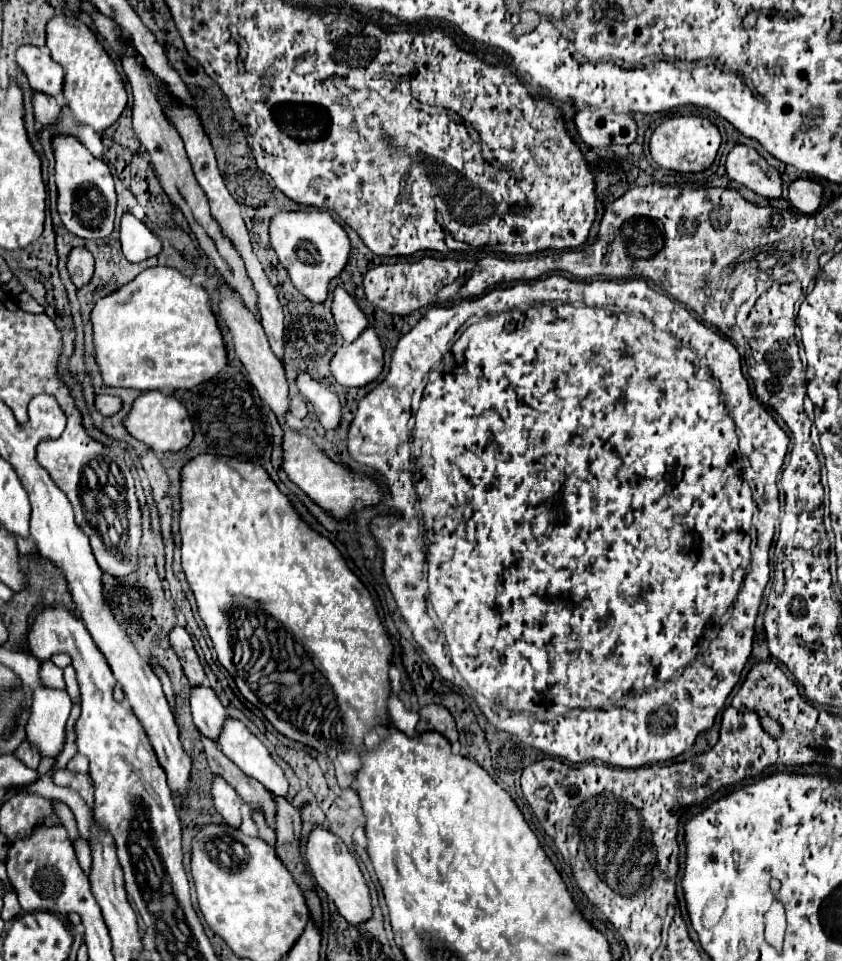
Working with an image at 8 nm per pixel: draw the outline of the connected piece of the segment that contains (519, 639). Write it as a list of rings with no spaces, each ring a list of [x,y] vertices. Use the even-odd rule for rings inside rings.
[[[554,274],[554,276],[548,276],[548,278],[542,278],[542,280],[534,280],[534,282],[520,282],[520,284],[514,284],[514,286],[510,286],[510,288],[496,288],[496,290],[492,290],[492,292],[490,292],[490,294],[484,294],[484,296],[480,296],[480,298],[472,298],[472,300],[462,300],[462,302],[458,302],[458,304],[454,304],[454,306],[448,306],[448,308],[442,308],[442,306],[440,306],[440,308],[430,308],[430,310],[428,310],[428,312],[426,312],[426,314],[424,314],[424,316],[422,316],[422,318],[420,318],[420,320],[418,320],[418,324],[416,324],[416,326],[414,326],[414,328],[412,328],[412,330],[410,330],[410,332],[408,332],[408,334],[404,334],[404,336],[402,336],[402,338],[400,338],[400,340],[398,340],[398,344],[396,344],[396,348],[394,348],[394,352],[392,352],[392,360],[390,360],[390,370],[388,370],[388,374],[386,374],[386,378],[384,378],[384,380],[382,380],[382,382],[380,382],[380,384],[376,384],[376,386],[374,386],[374,388],[372,388],[372,390],[370,390],[370,392],[368,392],[368,394],[366,394],[366,396],[364,396],[364,398],[362,398],[362,400],[360,400],[360,402],[358,402],[358,410],[356,410],[356,416],[354,416],[354,420],[352,420],[352,424],[350,424],[350,428],[348,428],[348,452],[350,452],[350,456],[352,456],[352,458],[354,458],[354,460],[356,460],[356,462],[358,462],[358,464],[364,464],[364,466],[370,466],[370,468],[374,468],[374,470],[376,470],[376,472],[380,472],[380,474],[382,474],[382,478],[384,478],[384,480],[388,480],[388,488],[390,488],[390,494],[391,494],[391,498],[392,498],[392,510],[394,510],[394,512],[390,512],[390,514],[384,514],[384,516],[376,516],[376,518],[372,518],[372,522],[370,522],[370,532],[372,532],[372,536],[374,536],[374,540],[376,540],[376,544],[378,544],[378,548],[380,548],[380,552],[382,552],[382,558],[384,558],[384,578],[386,578],[386,584],[388,584],[388,588],[390,588],[390,592],[392,592],[392,596],[394,596],[394,600],[396,600],[396,606],[398,606],[398,612],[400,612],[400,614],[402,614],[402,618],[404,618],[404,622],[406,622],[406,624],[408,624],[408,628],[410,628],[410,630],[412,630],[412,634],[414,634],[414,640],[416,640],[416,642],[418,642],[418,644],[420,644],[420,646],[422,646],[422,650],[424,650],[424,652],[426,652],[426,656],[428,656],[428,658],[430,658],[430,662],[432,662],[432,664],[434,664],[434,666],[436,666],[436,670],[438,670],[438,672],[440,672],[440,676],[442,676],[442,678],[444,678],[444,680],[448,680],[448,682],[452,682],[452,684],[454,684],[454,686],[458,686],[458,688],[462,688],[462,690],[464,690],[464,692],[466,692],[466,694],[468,694],[468,696],[470,696],[470,698],[474,698],[474,702],[476,702],[476,704],[478,704],[478,708],[480,708],[480,710],[482,710],[482,714],[484,714],[484,716],[486,716],[486,720],[488,720],[488,722],[490,722],[490,724],[494,724],[494,726],[496,726],[496,730],[504,730],[504,732],[508,732],[508,734],[514,734],[514,736],[516,736],[516,737],[518,737],[518,738],[520,738],[520,740],[524,740],[524,742],[526,742],[526,744],[528,744],[528,746],[532,746],[532,748],[536,748],[536,750],[542,750],[542,752],[548,752],[548,755],[549,755],[549,756],[550,756],[550,755],[551,755],[551,756],[553,756],[553,755],[554,755],[554,756],[556,756],[556,757],[560,757],[560,758],[563,758],[563,759],[566,759],[566,760],[570,760],[570,762],[571,762],[571,763],[573,763],[573,764],[577,764],[577,763],[578,763],[578,764],[580,764],[580,762],[586,762],[586,760],[588,760],[588,762],[592,762],[592,760],[598,760],[598,762],[604,762],[604,764],[610,764],[610,766],[620,766],[620,768],[640,768],[640,766],[650,766],[650,764],[658,764],[658,762],[666,762],[666,760],[670,760],[670,758],[676,758],[676,756],[680,756],[680,754],[682,754],[682,752],[684,752],[684,750],[686,750],[686,748],[690,748],[690,746],[692,746],[692,744],[694,744],[694,742],[696,742],[696,738],[698,738],[698,736],[700,736],[700,734],[702,734],[702,732],[706,732],[706,730],[710,730],[710,728],[712,728],[712,726],[714,726],[714,720],[716,720],[716,716],[718,716],[718,712],[722,712],[722,708],[724,708],[724,704],[726,704],[726,698],[728,698],[728,694],[730,694],[730,692],[732,692],[732,688],[734,688],[734,686],[736,686],[736,684],[738,684],[738,680],[740,680],[740,672],[742,672],[742,668],[744,668],[744,666],[746,666],[746,662],[748,662],[748,656],[750,656],[750,652],[752,652],[752,640],[754,640],[754,622],[756,622],[756,616],[758,616],[758,608],[760,608],[760,604],[762,604],[762,592],[764,592],[764,588],[766,588],[766,584],[768,584],[768,581],[769,581],[769,578],[770,578],[770,568],[769,568],[769,550],[770,550],[770,548],[771,548],[771,546],[772,546],[772,544],[773,544],[773,542],[774,542],[774,536],[775,536],[775,533],[776,533],[776,527],[777,527],[777,522],[778,522],[778,520],[779,520],[779,518],[780,518],[780,516],[781,516],[781,513],[782,513],[782,506],[781,506],[781,504],[780,504],[780,500],[778,500],[778,488],[776,488],[776,478],[778,478],[778,474],[779,474],[779,472],[780,472],[780,470],[781,470],[781,468],[782,468],[782,466],[783,466],[783,462],[784,462],[784,458],[785,458],[785,456],[786,456],[786,450],[788,450],[788,434],[786,434],[786,432],[784,432],[784,430],[782,430],[782,428],[780,428],[780,426],[778,426],[778,424],[776,424],[776,420],[774,420],[774,418],[772,418],[772,416],[770,416],[770,414],[768,414],[768,412],[766,412],[766,408],[764,408],[764,406],[762,406],[762,404],[760,404],[760,402],[758,402],[758,400],[754,400],[754,398],[752,398],[752,394],[750,394],[750,388],[748,388],[748,382],[746,382],[746,378],[744,378],[744,376],[742,376],[742,370],[740,370],[740,354],[738,354],[738,350],[736,350],[736,348],[734,348],[734,344],[732,344],[732,342],[730,342],[730,340],[726,340],[726,338],[722,338],[722,336],[720,336],[720,334],[716,334],[716,332],[714,332],[714,330],[710,330],[710,328],[706,328],[706,326],[704,326],[704,324],[700,324],[700,322],[698,322],[698,320],[696,320],[696,318],[694,318],[694,316],[692,316],[692,314],[690,314],[690,312],[688,312],[688,310],[686,310],[686,308],[684,308],[684,306],[680,306],[680,304],[678,304],[678,302],[674,302],[674,300],[672,300],[672,298],[668,298],[668,296],[666,296],[666,294],[660,294],[660,292],[656,292],[656,290],[652,290],[652,288],[650,288],[650,286],[648,286],[648,282],[646,282],[646,280],[626,280],[626,282],[622,282],[622,280],[620,280],[620,282],[616,282],[616,280],[596,280],[596,282],[572,282],[572,280],[568,280],[568,278],[564,278],[564,276],[558,276],[558,274]],[[417,395],[419,395],[419,396],[421,396],[421,395],[422,395],[422,398],[420,398],[420,406],[418,406],[418,414],[416,414],[416,424],[414,424],[414,430],[412,430],[412,442],[410,442],[410,430],[408,430],[408,420],[410,420],[410,416],[412,416],[412,415],[413,415],[413,410],[412,410],[412,405],[411,405],[411,402],[412,402],[412,396],[417,396]],[[411,460],[412,460],[412,462],[414,462],[414,478],[416,478],[416,492],[418,492],[418,496],[417,496],[417,494],[416,494],[416,493],[415,493],[415,486],[414,486],[414,482],[413,482],[413,474],[412,474],[412,470],[411,470],[411,465],[410,465],[410,461],[411,461]],[[752,481],[753,481],[753,483],[754,483],[754,484],[756,484],[756,492],[755,492],[755,494],[754,494],[754,498],[752,498],[752,490],[750,490],[750,487],[752,487]],[[417,502],[420,502],[420,510],[422,510],[422,522],[424,522],[424,530],[426,530],[426,532],[424,532],[424,540],[423,540],[423,537],[422,537],[422,530],[421,530],[421,525],[420,525],[420,522],[419,522],[419,520],[418,520],[418,519],[417,519],[417,514],[416,514],[416,509],[415,509],[415,506],[416,506],[416,503],[417,503]],[[756,504],[758,504],[758,513],[757,513],[757,514],[755,514],[755,515],[754,515],[754,517],[753,517],[753,520],[754,520],[754,528],[755,528],[755,531],[756,531],[756,537],[755,537],[755,539],[754,539],[754,540],[753,540],[753,542],[752,542],[752,536],[750,536],[750,534],[752,534],[752,514],[754,514],[754,508],[756,508]],[[428,602],[430,602],[430,604],[432,604],[432,608],[434,608],[434,612],[436,612],[436,616],[438,616],[438,626],[436,626],[436,622],[434,622],[434,620],[432,620],[432,618],[430,618],[430,616],[428,616],[428,610],[426,610],[426,606],[428,606]]]

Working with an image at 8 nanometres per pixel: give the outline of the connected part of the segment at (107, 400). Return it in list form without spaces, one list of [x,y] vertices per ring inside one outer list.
[[[100,394],[100,396],[96,396],[94,406],[96,406],[96,410],[102,416],[112,416],[112,414],[116,414],[120,410],[120,400],[116,396],[104,396],[104,394]]]

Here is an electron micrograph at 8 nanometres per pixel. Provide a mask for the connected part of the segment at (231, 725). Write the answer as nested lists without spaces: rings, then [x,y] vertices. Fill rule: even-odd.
[[[228,716],[224,732],[220,732],[220,750],[250,778],[256,778],[264,788],[278,796],[286,796],[288,782],[282,768],[274,762],[266,746],[238,720]]]

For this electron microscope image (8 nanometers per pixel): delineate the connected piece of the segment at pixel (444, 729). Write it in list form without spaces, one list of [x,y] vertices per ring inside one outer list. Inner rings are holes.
[[[426,704],[420,708],[418,714],[420,714],[420,722],[416,726],[418,732],[436,730],[436,732],[444,734],[450,742],[458,740],[458,730],[456,730],[454,718],[442,704]]]

